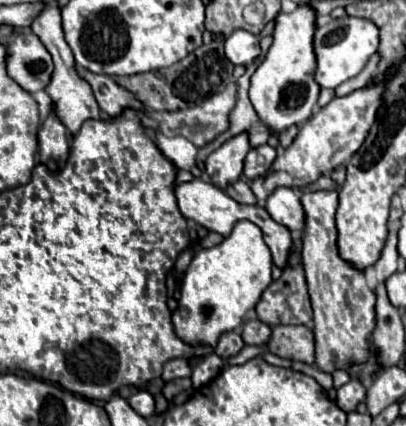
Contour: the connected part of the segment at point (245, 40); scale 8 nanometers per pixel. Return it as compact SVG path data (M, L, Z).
M238 29L226 39L224 51L234 65L250 65L260 55L260 43L256 35Z

